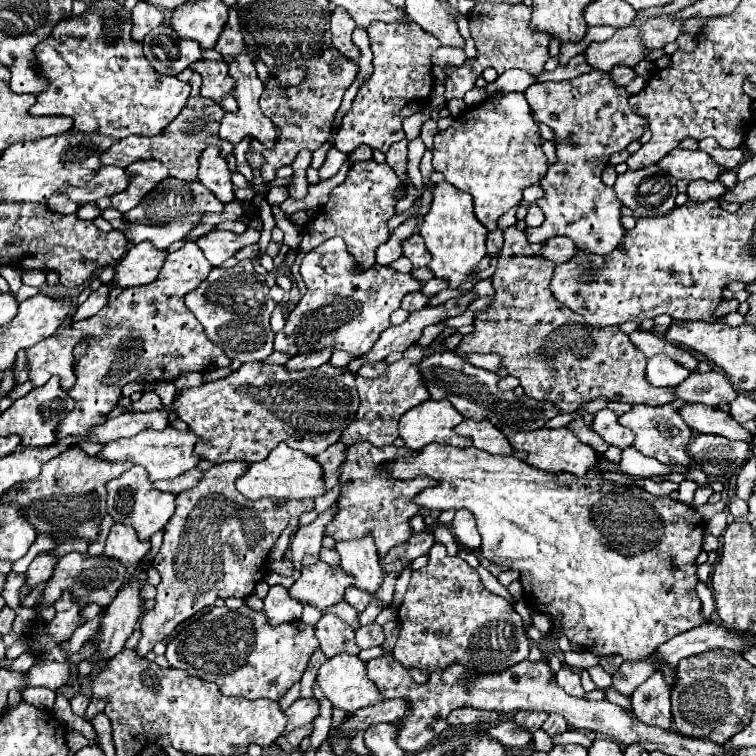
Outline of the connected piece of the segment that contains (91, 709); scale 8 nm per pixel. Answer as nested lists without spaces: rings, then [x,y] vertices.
[[[90,698],[90,706],[88,706],[88,710],[86,710],[84,720],[92,722],[92,718],[94,718],[96,714],[104,712],[104,706],[106,706],[106,702],[104,702],[104,700],[100,700],[100,698]]]

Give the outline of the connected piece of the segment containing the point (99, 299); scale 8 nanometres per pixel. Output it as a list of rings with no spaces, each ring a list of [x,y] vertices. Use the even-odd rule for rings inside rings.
[[[104,284],[104,286],[100,286],[96,292],[92,292],[92,294],[88,296],[88,300],[76,308],[76,312],[74,312],[74,316],[72,316],[72,322],[80,322],[80,320],[84,320],[84,318],[88,318],[88,316],[94,316],[94,314],[106,304],[106,296],[108,296],[108,292],[110,292],[108,286],[110,286],[110,284]]]

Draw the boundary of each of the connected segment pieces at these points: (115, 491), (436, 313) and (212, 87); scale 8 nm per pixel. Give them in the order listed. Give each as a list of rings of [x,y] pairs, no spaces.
[[[132,466],[120,478],[108,482],[108,514],[114,522],[128,524],[136,530],[140,540],[150,540],[150,536],[166,526],[170,516],[174,514],[174,496],[170,492],[160,492],[148,480],[144,468]]]
[[[464,294],[464,296],[458,296],[458,298],[452,298],[448,300],[446,304],[438,306],[438,308],[422,308],[422,310],[416,310],[410,314],[410,318],[400,324],[400,326],[390,326],[382,332],[382,336],[378,338],[378,342],[364,354],[364,356],[358,356],[354,358],[346,368],[350,372],[358,372],[358,368],[362,364],[368,364],[368,362],[380,362],[384,360],[388,354],[392,352],[404,352],[408,346],[414,344],[414,340],[420,338],[422,330],[430,324],[436,324],[440,322],[442,318],[448,318],[448,316],[458,316],[466,310],[466,306],[472,302],[472,296],[470,294]]]
[[[202,50],[204,58],[192,64],[192,70],[202,76],[202,96],[216,100],[226,112],[236,112],[238,104],[232,96],[236,80],[228,74],[228,64],[224,58],[214,50]]]

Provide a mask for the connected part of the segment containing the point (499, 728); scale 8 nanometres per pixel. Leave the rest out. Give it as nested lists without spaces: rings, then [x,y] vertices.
[[[510,718],[502,720],[502,722],[496,724],[496,726],[490,726],[490,728],[488,728],[488,734],[490,734],[492,738],[496,738],[498,742],[502,742],[504,746],[518,746],[518,748],[524,748],[524,746],[532,740],[532,736],[530,736],[528,732],[520,730],[518,726],[514,726],[514,724],[510,722]]]

